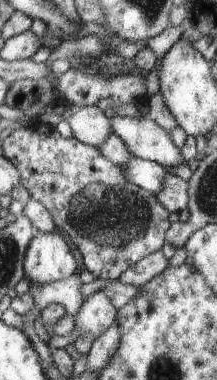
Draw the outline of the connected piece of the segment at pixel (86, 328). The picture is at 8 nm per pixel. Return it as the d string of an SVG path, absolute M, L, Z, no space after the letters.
M104 290L90 295L76 314L76 325L67 336L51 337L48 342L52 349L63 349L75 344L79 338L91 336L93 342L105 334L121 317L120 310L108 299Z

